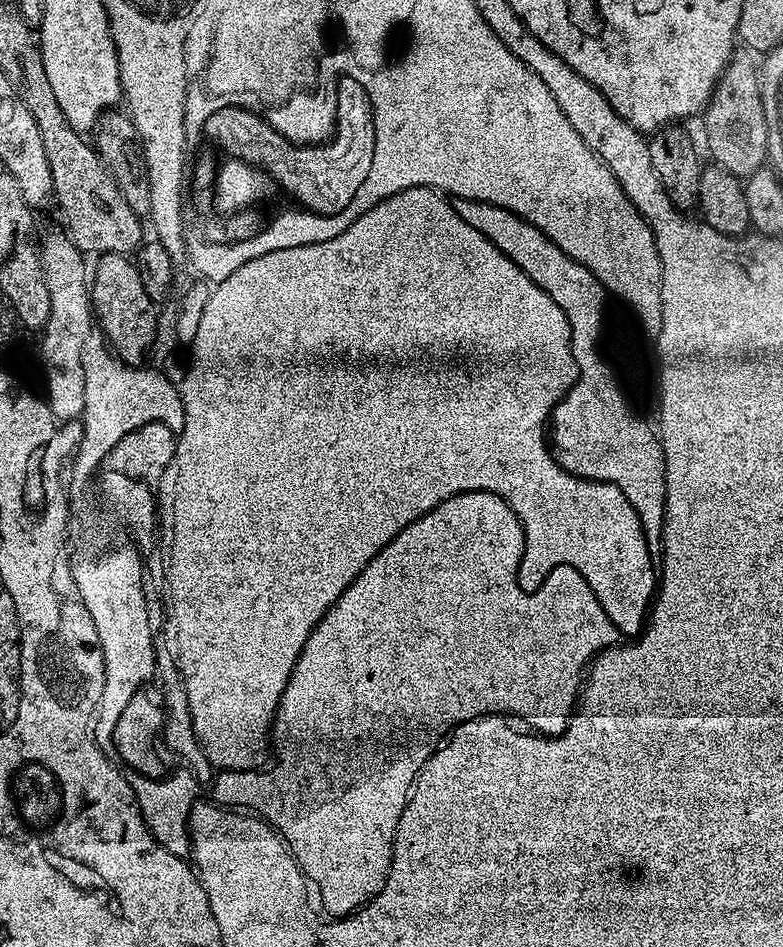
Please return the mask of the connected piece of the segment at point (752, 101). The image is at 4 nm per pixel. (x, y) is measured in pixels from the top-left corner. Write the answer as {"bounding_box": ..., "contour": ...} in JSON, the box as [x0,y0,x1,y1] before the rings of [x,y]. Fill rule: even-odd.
{"bounding_box":[702,58,767,178],"contour":[[[739,58],[729,60],[702,113],[704,140],[713,165],[737,178],[748,177],[763,165],[767,157],[766,122],[763,121],[756,74],[755,63],[747,64]]]}

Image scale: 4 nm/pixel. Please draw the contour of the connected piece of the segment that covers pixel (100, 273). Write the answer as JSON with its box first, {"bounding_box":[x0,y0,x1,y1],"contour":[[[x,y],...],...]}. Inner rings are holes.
{"bounding_box":[90,252,157,365],"contour":[[[105,252],[97,260],[100,261],[96,268],[94,264],[94,271],[90,276],[90,301],[95,323],[99,331],[100,328],[104,331],[103,339],[110,345],[111,351],[120,357],[122,363],[143,365],[156,334],[157,305],[150,298],[150,294],[146,294],[140,271],[127,255]]]}

